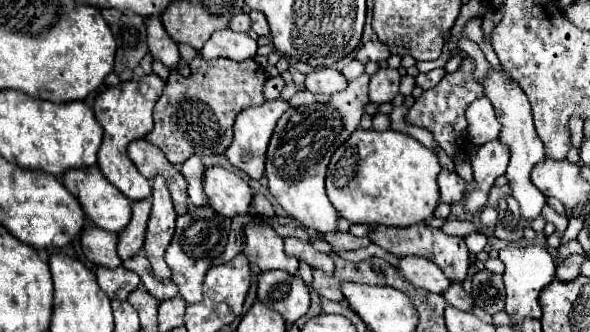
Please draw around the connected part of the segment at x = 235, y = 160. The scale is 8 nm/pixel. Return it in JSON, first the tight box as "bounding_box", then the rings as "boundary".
{"bounding_box":[225,99,289,179],"boundary":[[[283,99],[277,101],[265,101],[259,107],[247,107],[243,109],[237,119],[235,119],[235,135],[233,135],[233,143],[229,145],[229,149],[225,151],[225,157],[229,159],[231,165],[239,167],[241,171],[245,171],[251,179],[261,179],[263,171],[265,171],[265,153],[267,153],[267,145],[269,139],[273,135],[275,123],[277,119],[289,109],[289,103]]]}

